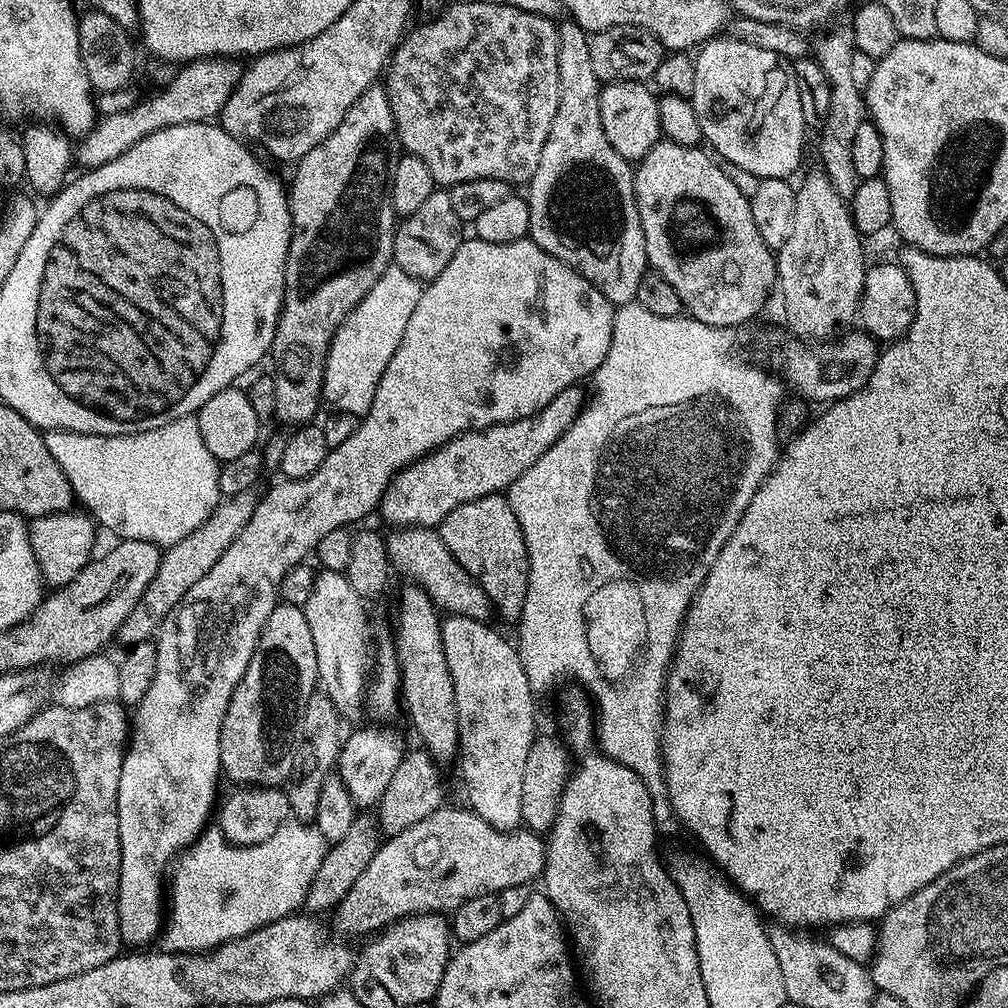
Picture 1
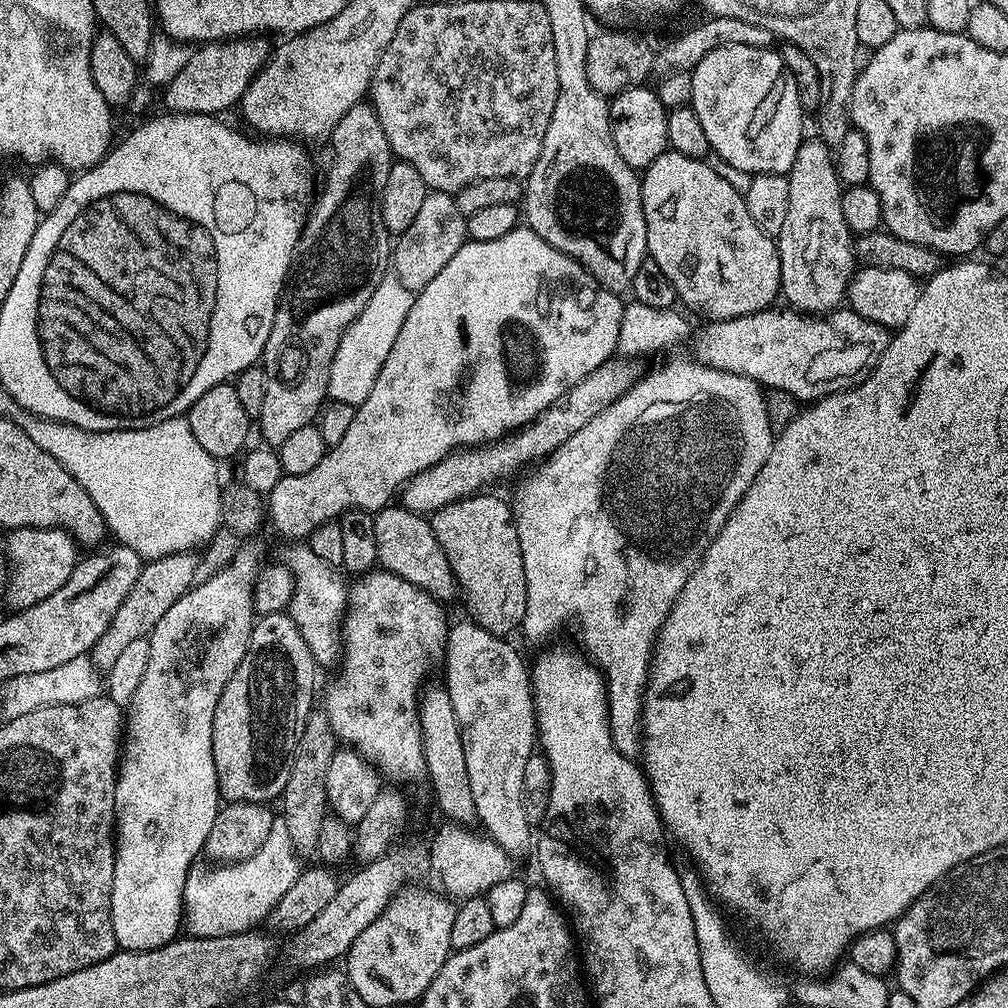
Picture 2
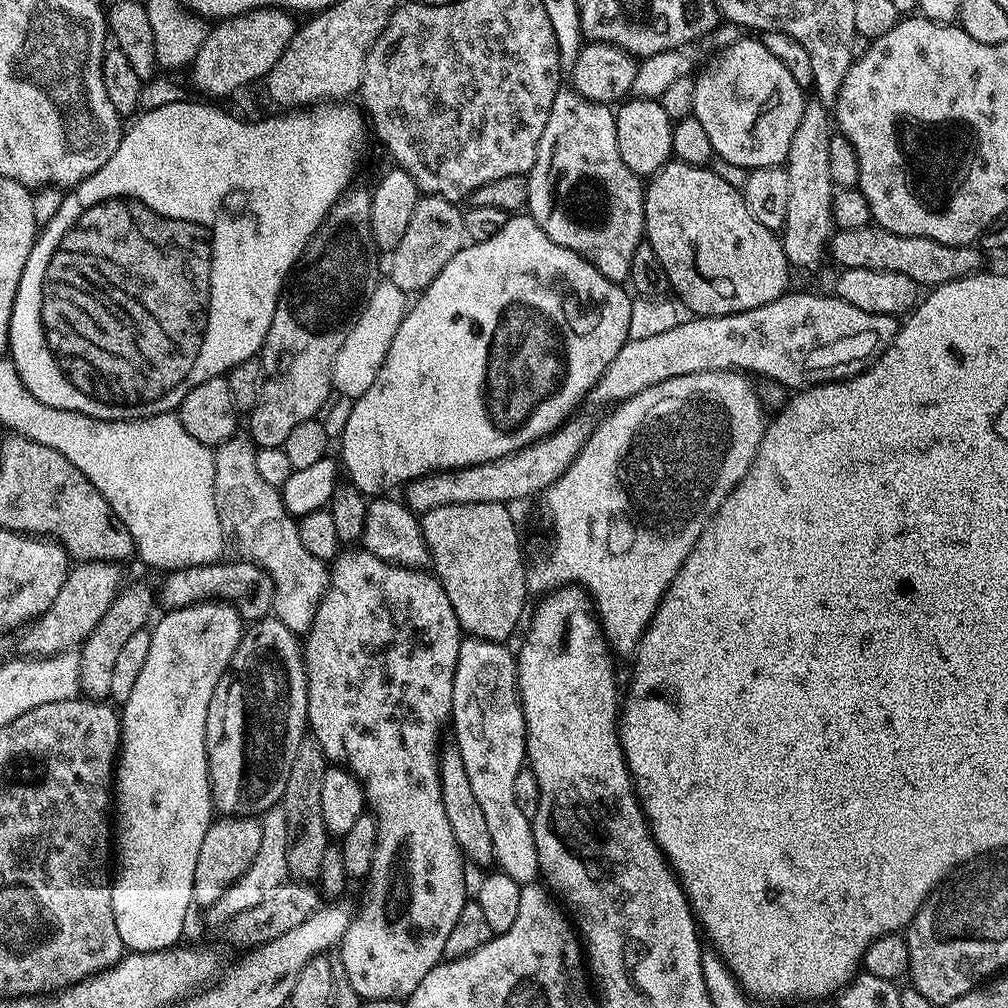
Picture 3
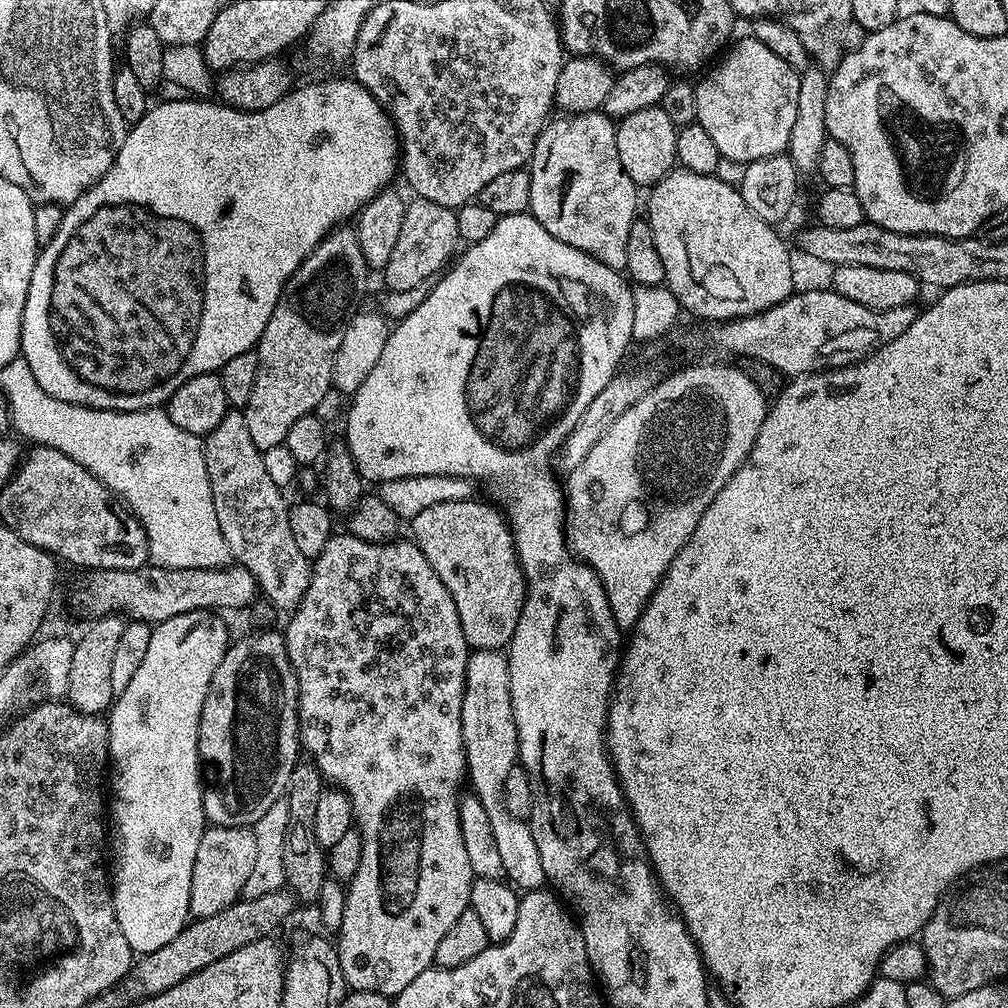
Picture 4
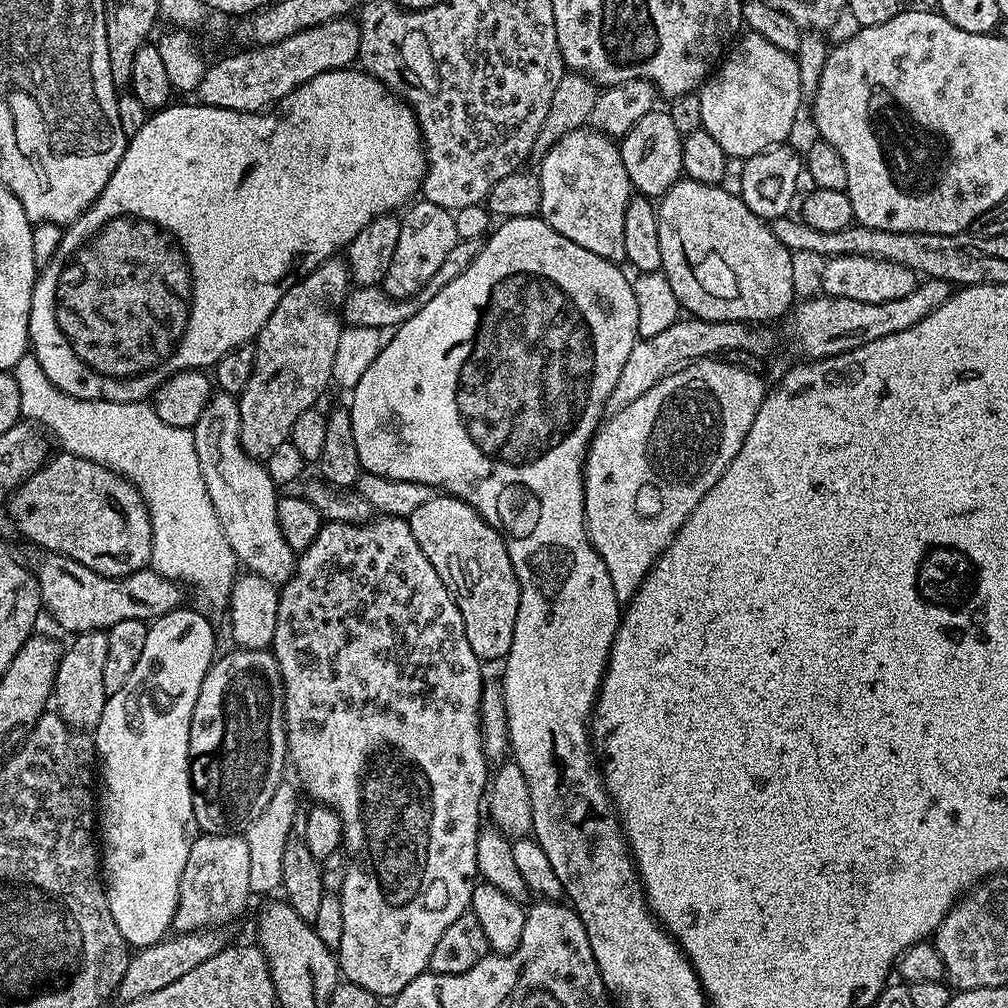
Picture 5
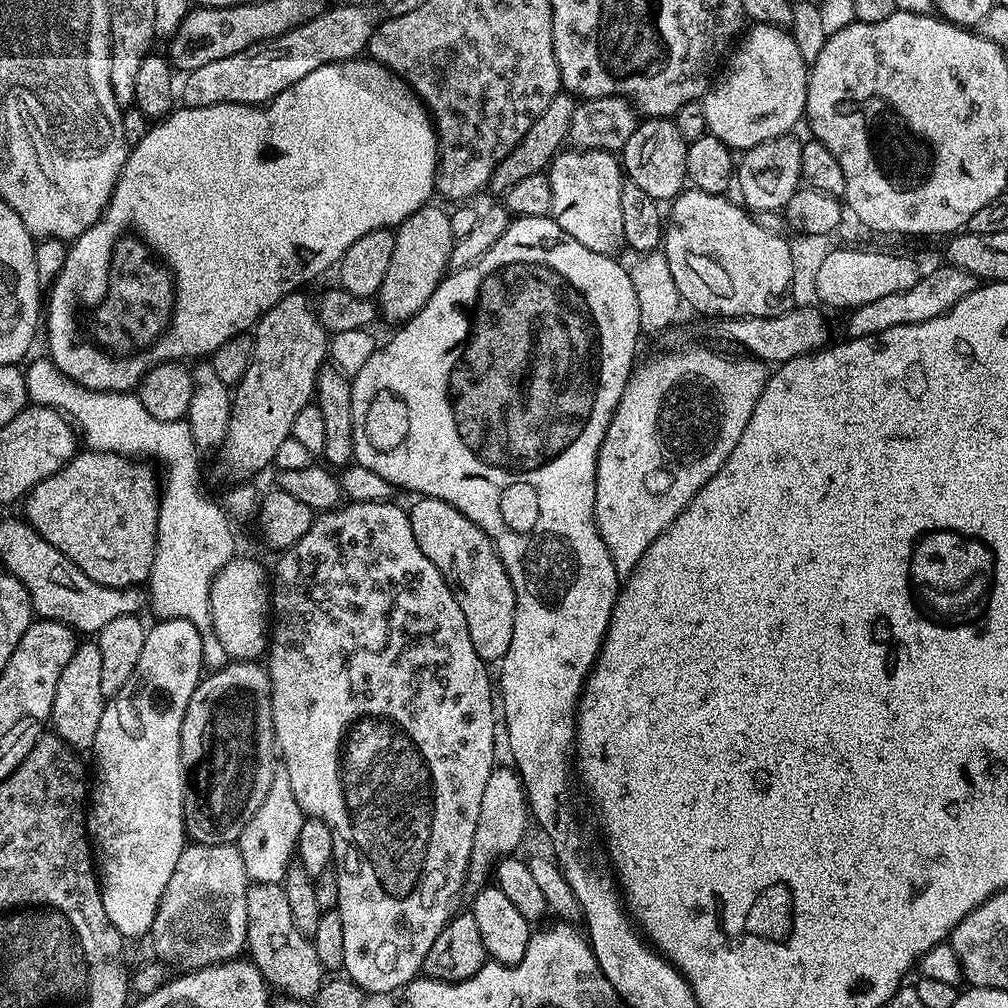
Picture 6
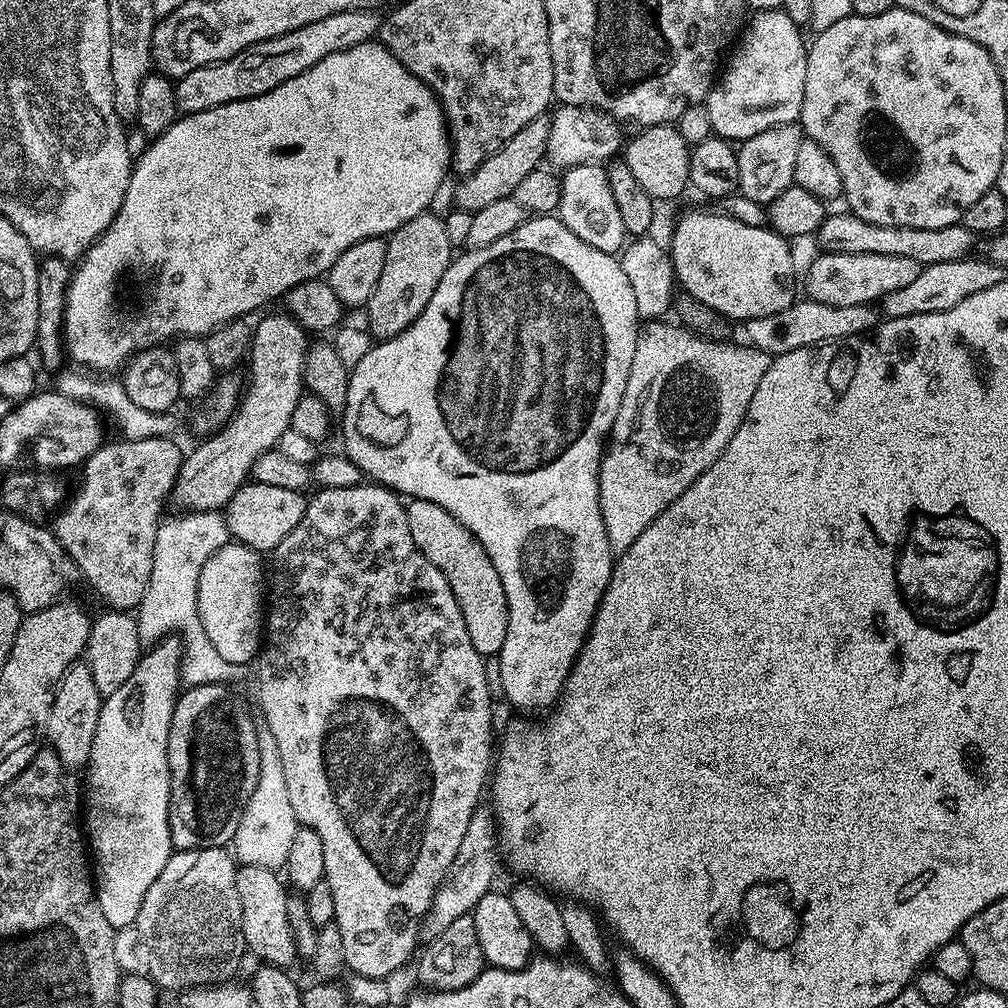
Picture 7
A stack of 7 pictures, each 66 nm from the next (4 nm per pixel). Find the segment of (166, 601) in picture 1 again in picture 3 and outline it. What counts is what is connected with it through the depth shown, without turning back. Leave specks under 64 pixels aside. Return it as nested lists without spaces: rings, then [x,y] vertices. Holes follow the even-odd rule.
[[[132,584],[121,587],[115,602],[102,614],[102,622],[90,630],[90,634],[79,645],[80,654],[80,692],[85,697],[94,700],[104,700],[110,697],[110,681],[114,671],[118,653],[126,638],[138,634],[138,630],[148,628],[152,616],[152,588],[148,584]]]

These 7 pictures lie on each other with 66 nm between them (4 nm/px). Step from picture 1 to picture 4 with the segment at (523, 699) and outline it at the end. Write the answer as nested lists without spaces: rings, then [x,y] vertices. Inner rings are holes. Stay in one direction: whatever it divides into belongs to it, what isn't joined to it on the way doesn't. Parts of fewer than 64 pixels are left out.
[[[476,650],[469,655],[460,721],[466,776],[469,781],[472,779],[471,791],[482,802],[482,810],[486,810],[486,818],[490,820],[490,830],[494,830],[494,846],[498,846],[498,854],[502,857],[504,876],[520,890],[545,887],[542,858],[538,858],[532,825],[508,809],[504,794],[506,778],[510,770],[517,767],[520,747],[510,698],[508,658],[503,651]]]

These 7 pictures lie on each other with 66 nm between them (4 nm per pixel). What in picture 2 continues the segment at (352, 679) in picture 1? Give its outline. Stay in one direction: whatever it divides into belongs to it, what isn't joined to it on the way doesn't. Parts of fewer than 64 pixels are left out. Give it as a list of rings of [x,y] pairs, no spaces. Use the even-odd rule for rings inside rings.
[[[296,542],[289,548],[292,549],[282,557],[282,563],[292,571],[294,594],[286,611],[292,617],[294,626],[298,626],[302,638],[306,638],[306,646],[310,646],[310,654],[316,659],[317,665],[324,666],[324,664],[332,663],[335,665],[342,656],[342,625],[344,611],[348,608],[349,585],[346,580],[344,584],[343,578],[345,579],[345,577],[333,565],[322,562],[322,558],[318,558],[318,554],[314,554],[314,550],[310,550],[307,543]]]

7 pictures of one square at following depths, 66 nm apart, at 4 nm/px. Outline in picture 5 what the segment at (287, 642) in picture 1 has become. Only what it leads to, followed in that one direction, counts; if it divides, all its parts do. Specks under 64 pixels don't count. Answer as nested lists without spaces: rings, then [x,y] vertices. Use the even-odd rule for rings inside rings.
[[[239,646],[233,647],[233,652],[228,652],[213,660],[212,669],[204,675],[202,690],[198,690],[198,702],[194,702],[194,714],[190,718],[190,750],[188,758],[192,770],[192,805],[194,806],[194,818],[197,829],[209,836],[234,836],[244,834],[248,831],[248,825],[266,806],[270,798],[274,798],[274,790],[278,790],[280,784],[285,783],[284,764],[289,763],[288,759],[288,731],[284,721],[284,683],[282,674],[278,668],[276,655],[268,648],[250,650]]]

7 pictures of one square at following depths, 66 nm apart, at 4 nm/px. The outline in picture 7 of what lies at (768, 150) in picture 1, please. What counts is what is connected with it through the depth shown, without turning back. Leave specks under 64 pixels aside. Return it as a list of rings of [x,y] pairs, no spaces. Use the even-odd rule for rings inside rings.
[[[780,8],[755,13],[747,21],[738,43],[731,49],[716,83],[712,85],[712,89],[708,91],[708,98],[704,101],[706,110],[710,110],[710,126],[715,135],[729,142],[743,142],[754,138],[754,134],[762,134],[762,130],[770,130],[774,126],[783,124],[795,124],[799,121],[802,94],[806,94],[806,58],[808,57],[806,36],[804,40],[800,32],[803,32],[801,25],[795,24]]]

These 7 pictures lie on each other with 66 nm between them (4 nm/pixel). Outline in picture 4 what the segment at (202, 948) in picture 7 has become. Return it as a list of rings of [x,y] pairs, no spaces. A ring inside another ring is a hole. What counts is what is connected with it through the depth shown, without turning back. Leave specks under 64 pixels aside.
[[[205,827],[202,842],[198,842],[198,854],[194,858],[194,872],[190,878],[189,913],[199,918],[229,909],[244,891],[246,878],[250,878],[250,870],[254,870],[254,858],[258,858],[258,842],[251,827]]]

